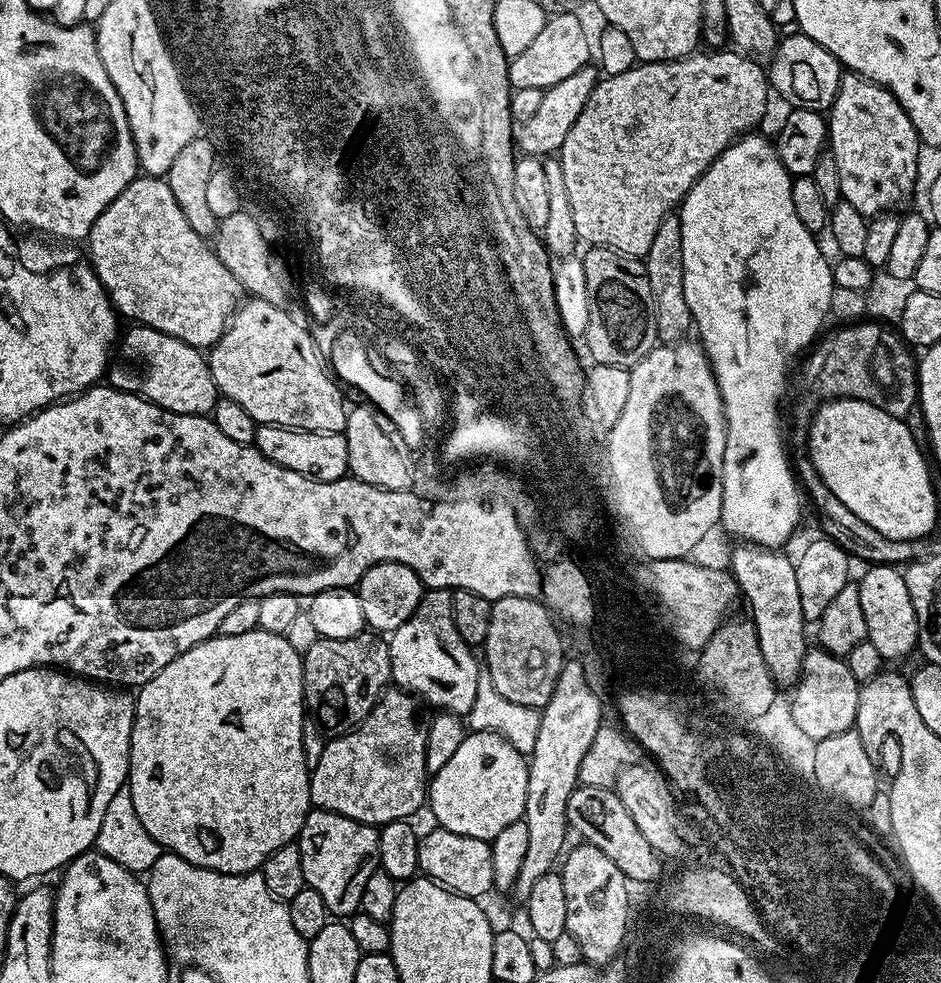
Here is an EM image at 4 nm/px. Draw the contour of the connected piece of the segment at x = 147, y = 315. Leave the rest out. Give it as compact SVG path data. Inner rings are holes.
M147 174L137 175L136 179L126 186L126 190L122 190L122 194L118 194L118 198L114 198L114 202L110 202L106 206L106 210L102 210L102 214L98 214L98 218L92 224L92 229L88 232L86 243L88 243L88 252L92 255L90 257L92 269L96 271L96 276L104 283L109 300L123 317L124 315L129 316L132 322L139 322L143 327L153 328L162 334L170 334L174 338L201 350L211 349L212 345L220 340L221 334L228 327L238 308L236 299L242 296L242 287L236 280L236 275L223 264L210 247L209 241L196 233L194 226L190 226L190 222L186 220L186 214L182 212L182 206L178 206L178 202L174 198L174 190L170 190L167 179Z

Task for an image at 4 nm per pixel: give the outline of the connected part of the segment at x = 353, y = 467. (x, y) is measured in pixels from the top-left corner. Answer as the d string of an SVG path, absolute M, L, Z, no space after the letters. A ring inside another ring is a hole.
M361 402L348 413L348 421L343 433L348 447L348 470L355 479L373 484L386 490L402 492L411 489L411 472L413 465L405 449L395 439L388 437L385 421L381 419L375 407Z

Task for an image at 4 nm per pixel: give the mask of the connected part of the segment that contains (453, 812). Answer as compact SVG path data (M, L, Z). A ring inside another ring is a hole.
M469 731L450 762L431 777L426 800L441 828L491 842L510 822L521 819L528 793L528 760L497 732Z

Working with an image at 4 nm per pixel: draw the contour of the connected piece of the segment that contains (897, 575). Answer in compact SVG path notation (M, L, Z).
M878 564L867 569L861 580L858 580L860 592L860 606L866 618L868 631L867 643L874 645L878 654L884 656L885 661L892 662L917 647L916 615L914 602L910 602L910 594L906 590L903 575L895 567Z

